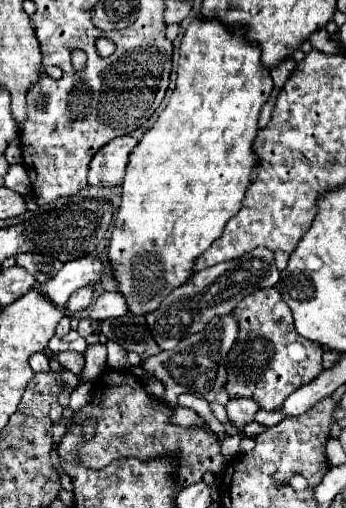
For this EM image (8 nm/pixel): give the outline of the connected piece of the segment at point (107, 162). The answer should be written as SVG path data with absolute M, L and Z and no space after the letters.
M119 137L115 141L109 141L99 153L93 157L89 167L89 185L101 185L101 187L115 187L125 177L125 167L129 161L129 153L137 141L133 137Z

